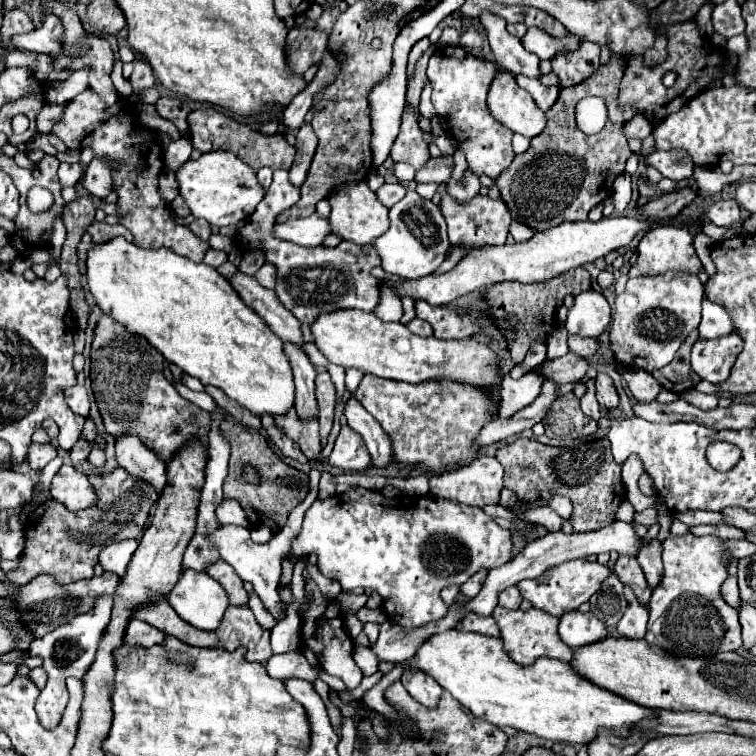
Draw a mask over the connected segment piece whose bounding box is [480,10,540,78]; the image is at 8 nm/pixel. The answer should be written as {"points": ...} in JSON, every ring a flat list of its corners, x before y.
{"points":[[482,12,480,14,480,24,486,30,490,48,494,52,496,62,512,72,512,74,524,74,530,78,538,78,540,70,538,70,538,56,532,52,526,52,520,38,512,36,506,30,506,20,502,20,500,16,492,14,492,12]]}

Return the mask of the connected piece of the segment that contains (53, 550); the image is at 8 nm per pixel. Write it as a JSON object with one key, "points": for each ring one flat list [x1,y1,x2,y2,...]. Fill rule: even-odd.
{"points":[[118,466,110,474,92,474,90,484,98,490,98,506,72,512,56,500,46,500,30,514,30,520,24,528,26,548,20,556,20,568,8,574,12,584,28,584,40,574,52,574,60,584,92,578,98,552,104,544,138,538,140,532,144,532,150,510,160,498,158,490,150,482,128,474,122,466]]}

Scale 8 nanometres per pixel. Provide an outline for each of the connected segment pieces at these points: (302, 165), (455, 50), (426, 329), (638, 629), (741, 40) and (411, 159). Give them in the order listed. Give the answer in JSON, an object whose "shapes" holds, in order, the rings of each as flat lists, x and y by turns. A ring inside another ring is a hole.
{"shapes":[[[302,124,296,134,296,158,290,168,290,182,294,182,294,186,300,186,304,182,314,150,316,150,316,144,318,144,318,138,312,132,312,126]],[[444,46,436,48,428,62,428,78,432,80,432,104,436,114,442,118,446,130,458,146,464,146,464,154,468,166,474,174,486,174,496,178,514,158,512,150,512,132,494,122,486,108,488,86,496,74,496,66,492,62,482,62,474,54,462,50,462,46],[494,138,494,140,492,140]],[[414,318,412,322,408,322,408,324,406,324,406,328,408,328,410,332,418,334,418,336,432,336,432,334,434,334,434,330,432,330,430,322,420,320,420,318]],[[624,586,624,596,628,600,628,610,624,612,622,620,618,622,616,630,620,636,626,638,644,638,646,632,646,622,648,622,648,608,638,604,634,592,630,590,630,586]],[[740,34,740,36,734,36,734,38,730,38,728,42,726,42,726,48,730,50,730,52,734,52,734,54,744,54,746,50,748,50,748,42,746,42,746,36]],[[408,104,402,114,400,134,392,146,390,156,394,162,408,162,416,170,420,170,430,160,428,144,422,140,422,130,418,128,418,112]]]}

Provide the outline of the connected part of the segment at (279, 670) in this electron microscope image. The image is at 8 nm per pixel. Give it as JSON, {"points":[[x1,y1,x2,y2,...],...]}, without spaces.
{"points":[[286,652,286,654,278,654,272,656,266,664,264,664,266,672,276,678,276,680,288,680,288,678,302,678,302,680,310,680,314,682,318,678,318,672,308,664,306,656,302,652]]}

